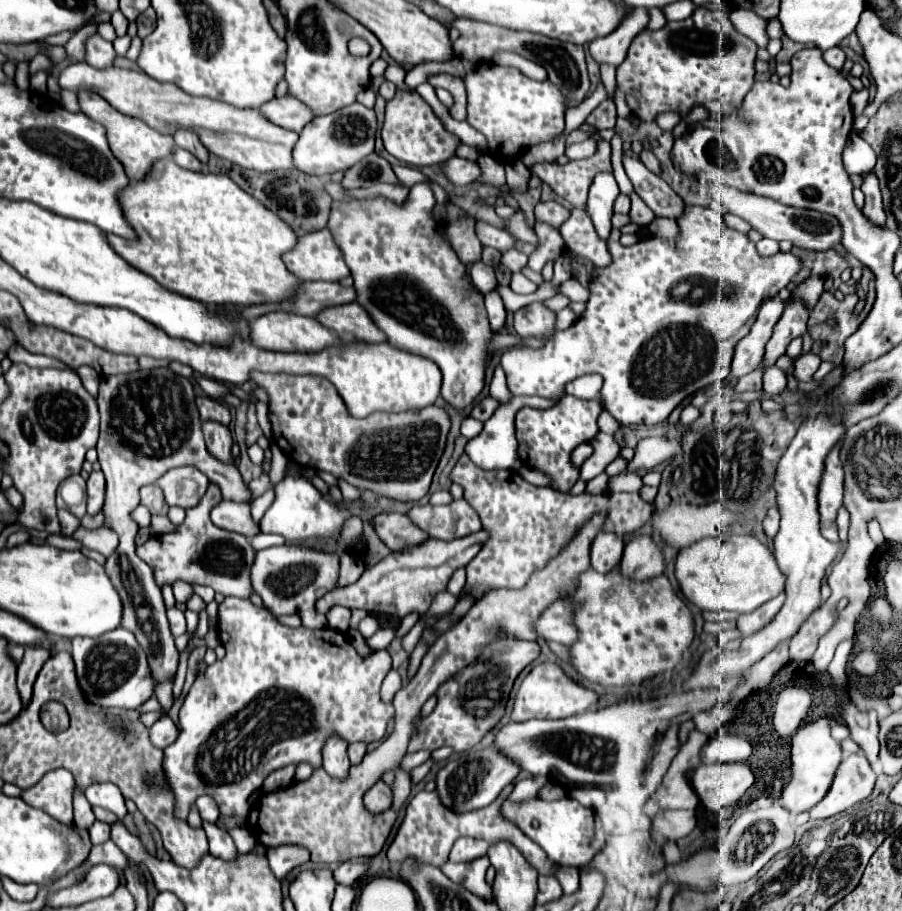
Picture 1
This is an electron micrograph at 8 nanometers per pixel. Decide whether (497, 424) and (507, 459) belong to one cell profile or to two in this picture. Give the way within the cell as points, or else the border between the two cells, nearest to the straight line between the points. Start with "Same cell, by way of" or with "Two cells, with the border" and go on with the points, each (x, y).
Same cell, by way of (503, 442)

